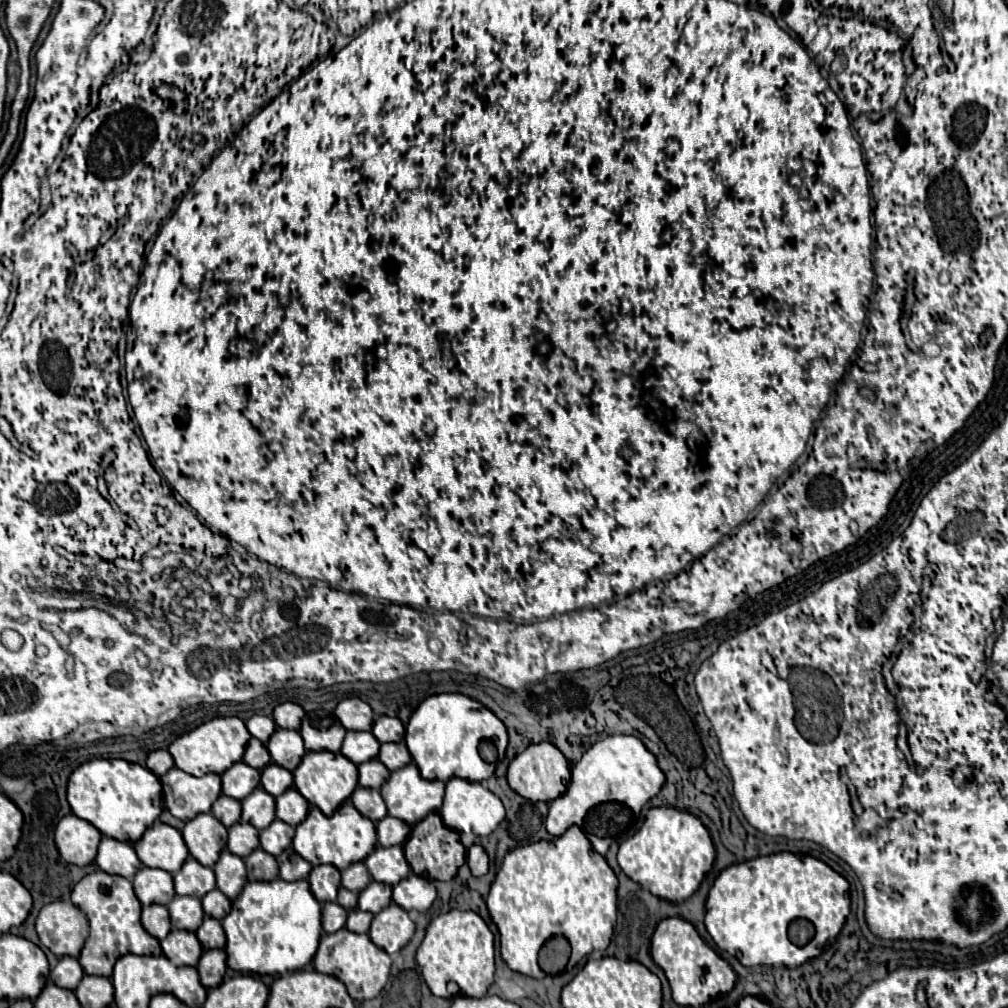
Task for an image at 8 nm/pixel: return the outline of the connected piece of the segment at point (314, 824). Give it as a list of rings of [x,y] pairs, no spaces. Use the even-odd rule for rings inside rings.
[[[348,801],[342,803],[342,807],[338,807],[338,811],[334,811],[334,815],[330,817],[318,811],[316,807],[312,807],[308,811],[308,817],[296,827],[292,847],[296,849],[298,855],[302,855],[312,865],[330,863],[340,871],[344,871],[352,863],[364,861],[366,855],[376,847],[376,831],[374,831],[374,823],[364,815],[360,815],[356,807]]]

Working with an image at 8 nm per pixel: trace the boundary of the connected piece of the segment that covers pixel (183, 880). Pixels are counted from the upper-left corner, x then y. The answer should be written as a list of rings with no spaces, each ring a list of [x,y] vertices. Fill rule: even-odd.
[[[188,857],[182,869],[174,875],[174,887],[178,895],[202,897],[216,887],[214,871],[210,867],[200,865],[194,857]]]

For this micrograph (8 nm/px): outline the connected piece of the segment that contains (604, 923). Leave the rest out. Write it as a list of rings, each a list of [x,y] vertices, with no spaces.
[[[572,825],[564,835],[556,839],[538,841],[538,843],[508,851],[490,887],[490,893],[486,897],[491,920],[496,923],[500,933],[502,959],[512,971],[541,979],[546,974],[538,967],[538,961],[536,961],[538,951],[544,945],[544,941],[554,935],[562,935],[570,943],[571,955],[566,966],[567,971],[572,970],[584,955],[596,949],[604,951],[610,945],[610,939],[614,933],[614,921],[616,921],[616,909],[618,909],[616,889],[618,889],[618,879],[614,871],[608,867],[606,859],[592,849],[592,843],[576,825]]]

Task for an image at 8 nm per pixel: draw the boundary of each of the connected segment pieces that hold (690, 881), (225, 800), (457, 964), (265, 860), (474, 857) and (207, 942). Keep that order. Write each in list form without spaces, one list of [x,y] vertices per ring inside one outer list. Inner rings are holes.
[[[654,807],[648,811],[644,825],[636,835],[626,839],[618,849],[620,869],[652,895],[682,903],[702,883],[714,863],[714,845],[708,829],[698,817],[672,807]]]
[[[220,795],[212,805],[212,815],[224,823],[224,827],[232,827],[240,821],[240,801]]]
[[[454,909],[430,921],[426,937],[418,947],[416,961],[426,985],[436,997],[452,999],[460,991],[466,997],[478,999],[488,993],[494,979],[494,935],[474,911]],[[450,985],[456,985],[456,989],[452,991]]]
[[[260,847],[252,851],[244,861],[246,861],[250,881],[274,881],[278,877],[276,859],[270,853],[262,851]]]
[[[472,845],[468,849],[466,863],[468,863],[468,867],[470,867],[474,877],[480,877],[480,875],[488,873],[488,855],[486,855],[486,851],[480,845]]]
[[[206,917],[204,923],[200,925],[200,929],[196,931],[196,935],[198,935],[198,941],[202,943],[204,951],[208,951],[208,949],[224,949],[224,945],[226,945],[224,929],[222,929],[220,921],[214,919],[214,917]]]

